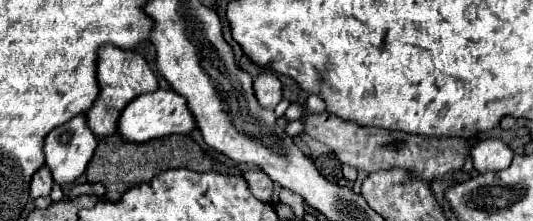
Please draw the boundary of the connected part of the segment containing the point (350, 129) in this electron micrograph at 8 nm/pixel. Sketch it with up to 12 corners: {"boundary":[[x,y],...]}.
{"boundary":[[309,113],[303,129],[357,171],[433,181],[479,141],[421,137]]}

